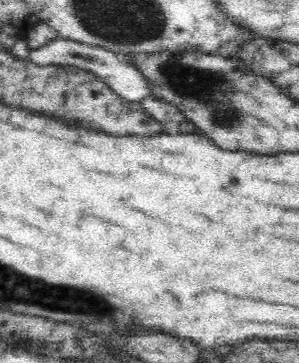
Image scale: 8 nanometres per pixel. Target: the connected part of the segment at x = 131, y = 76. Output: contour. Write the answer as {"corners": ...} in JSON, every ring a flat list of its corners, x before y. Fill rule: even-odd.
{"corners":[[57,38,53,42,41,46,41,48,31,50,28,58,42,68,47,65,65,65,91,71,103,79,113,92,116,92,121,98,129,102,141,103,144,98,151,95,149,81,139,68,135,67,133,63,126,61,122,55,109,52,103,48]]}

